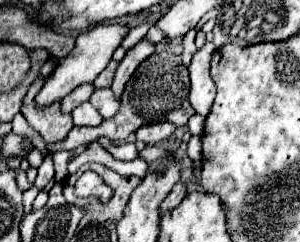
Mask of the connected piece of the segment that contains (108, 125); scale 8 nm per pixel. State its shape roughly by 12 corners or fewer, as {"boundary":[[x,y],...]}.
{"boundary":[[153,52],[97,127],[74,126],[47,152],[100,137],[125,140],[151,122],[177,128],[195,114],[189,72],[173,52]]}

